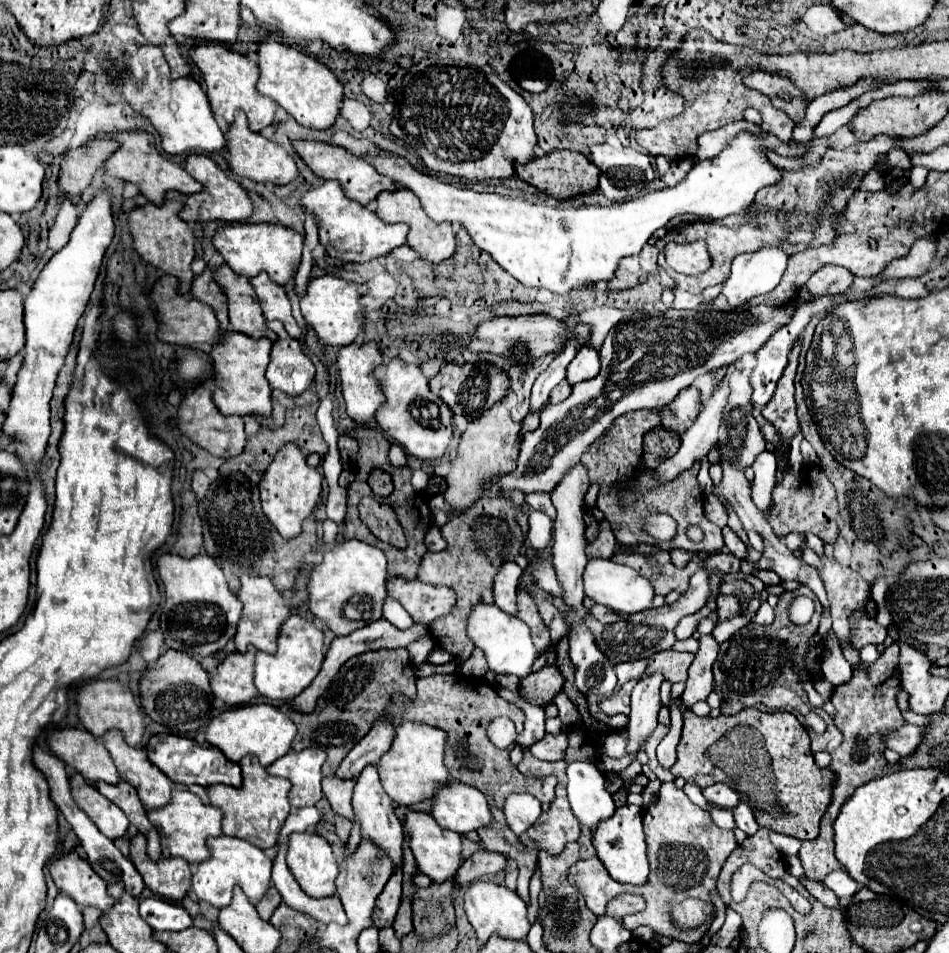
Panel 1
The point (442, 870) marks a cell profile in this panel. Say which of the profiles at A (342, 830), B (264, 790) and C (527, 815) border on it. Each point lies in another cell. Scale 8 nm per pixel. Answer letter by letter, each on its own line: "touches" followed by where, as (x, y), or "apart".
A: apart
B: apart
C: apart

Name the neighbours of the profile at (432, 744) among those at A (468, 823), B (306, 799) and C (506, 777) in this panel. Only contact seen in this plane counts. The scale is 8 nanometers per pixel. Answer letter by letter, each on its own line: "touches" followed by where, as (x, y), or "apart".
A: touches (437, 786)
B: apart
C: touches (444, 743)

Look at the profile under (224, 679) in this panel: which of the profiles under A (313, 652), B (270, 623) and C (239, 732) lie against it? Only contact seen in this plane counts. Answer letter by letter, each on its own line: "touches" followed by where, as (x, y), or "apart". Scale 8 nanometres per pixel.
A: touches (253, 676)
B: touches (246, 649)
C: touches (240, 704)

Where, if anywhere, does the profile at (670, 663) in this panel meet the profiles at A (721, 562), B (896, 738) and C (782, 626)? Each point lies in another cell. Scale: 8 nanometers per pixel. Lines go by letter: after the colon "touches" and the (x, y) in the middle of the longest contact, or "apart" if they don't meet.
A: touches (658, 652)
B: apart
C: apart

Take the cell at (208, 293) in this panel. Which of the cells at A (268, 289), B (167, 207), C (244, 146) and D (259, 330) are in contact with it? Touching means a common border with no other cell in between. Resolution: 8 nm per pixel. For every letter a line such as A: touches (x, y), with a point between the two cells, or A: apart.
A: apart
B: touches (191, 286)
C: apart
D: touches (223, 293)

